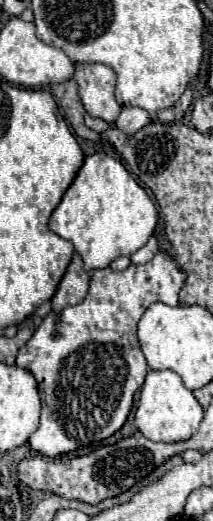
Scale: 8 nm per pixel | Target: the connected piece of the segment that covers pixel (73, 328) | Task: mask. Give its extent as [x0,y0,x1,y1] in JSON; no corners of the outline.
[16,250,186,458]

